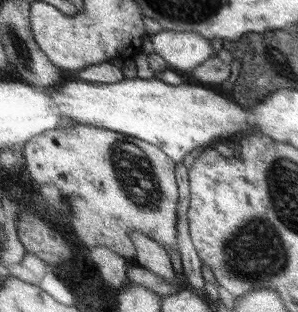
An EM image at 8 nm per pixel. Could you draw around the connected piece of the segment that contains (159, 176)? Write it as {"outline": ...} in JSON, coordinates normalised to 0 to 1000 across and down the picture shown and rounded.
{"outline":[[[255,397],[245,407],[245,420],[225,410],[185,410],[181,417],[154,420],[144,429],[131,429],[117,442],[104,442],[97,455],[84,455],[74,465],[84,474],[84,532],[81,538],[97,548],[94,583],[101,593],[117,587],[117,593],[144,593],[144,587],[178,587],[198,612],[205,612],[208,631],[218,631],[238,654],[245,667],[245,686],[238,689],[238,734],[252,744],[258,766],[272,779],[299,795],[356,788],[366,801],[393,811],[403,824],[426,830],[453,830],[456,801],[450,772],[440,766],[436,753],[443,744],[477,750],[480,756],[497,756],[513,763],[517,772],[544,788],[560,811],[574,801],[601,808],[597,792],[597,651],[607,644],[607,615],[597,603],[594,577],[594,526],[544,481],[537,471],[520,471],[520,462],[493,458],[490,449],[460,446],[433,433],[413,433],[389,420],[366,420],[352,410],[265,401]]]}

